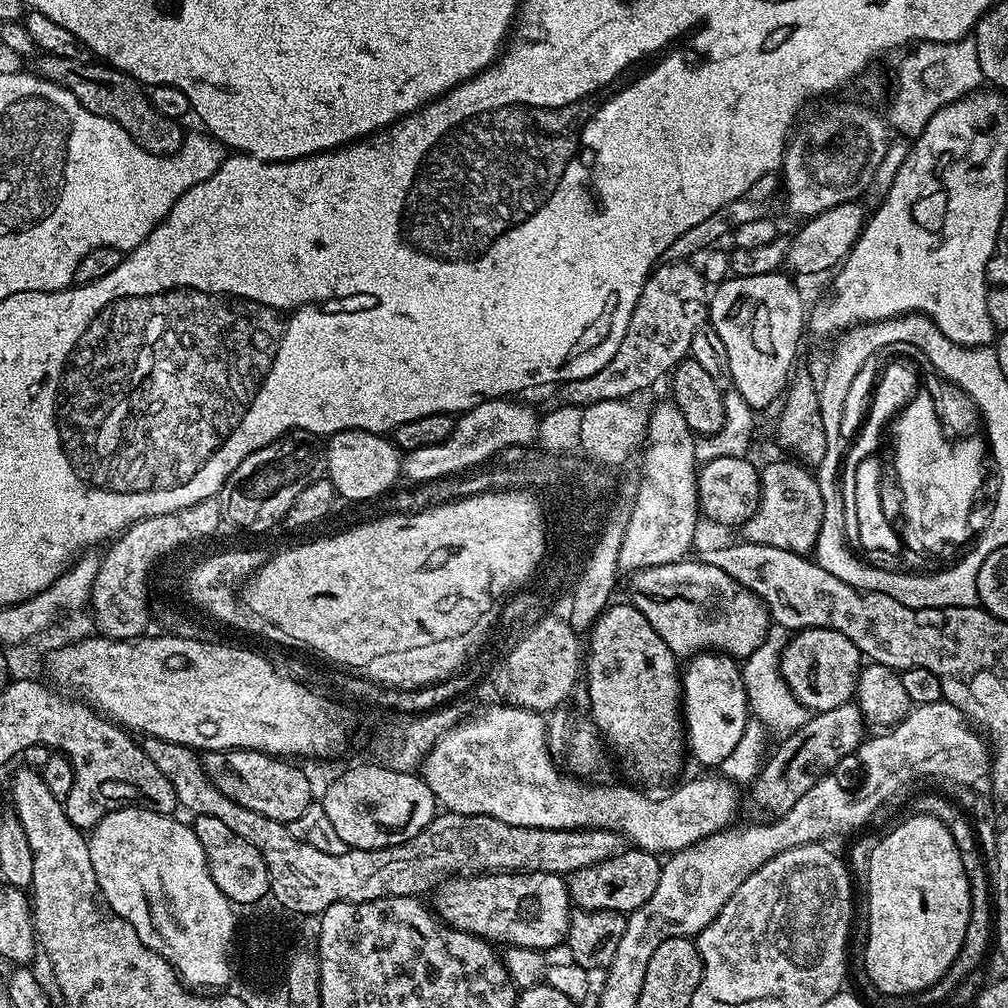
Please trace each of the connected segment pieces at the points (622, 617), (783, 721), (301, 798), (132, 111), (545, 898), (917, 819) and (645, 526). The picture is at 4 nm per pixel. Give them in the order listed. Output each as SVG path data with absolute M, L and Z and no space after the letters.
M617 602L609 603L596 621L593 622L590 631L586 636L586 680L588 676L588 704L592 707L590 719L596 726L596 731L606 741L610 747L616 751L616 756L620 760L625 760L632 767L632 772L640 780L645 780L648 784L656 784L660 780L660 756L680 756L686 752L686 732L682 727L682 672L676 663L678 657L672 652L670 646L666 644L658 636L657 630L650 626L650 622L646 620L631 602L624 604L616 604Z
M773 623L762 644L742 664L744 689L748 695L751 715L766 726L767 731L772 734L796 732L806 723L810 715L809 709L805 708L802 702L798 702L798 698L794 698L794 694L788 689L780 673L780 655L789 639L789 629Z
M245 748L206 752L202 759L210 782L214 782L226 798L238 802L238 806L246 806L246 810L254 810L254 814L274 818L279 824L294 822L294 818L299 818L314 803L312 784L307 774L287 759Z
M47 54L37 55L34 63L36 75L70 90L70 94L74 94L78 102L90 110L90 114L118 122L142 150L155 156L174 156L184 145L186 132L185 129L180 129L181 121L161 114L157 105L148 101L148 96L144 93L147 92L145 85L127 72L120 72L103 62L85 62Z
M493 872L467 878L453 876L435 889L435 896L434 911L444 923L468 932L471 936L479 936L481 940L513 948L549 950L559 944L561 947L568 935L568 920L574 911L568 899L565 877L555 876L552 872Z
M912 814L893 832L879 837L874 852L870 854L869 882L866 889L869 914L869 940L862 957L866 974L884 996L908 996L934 986L950 970L958 950L966 937L966 926L971 914L971 882L963 868L958 846L952 833L936 817Z
M664 398L661 404L650 408L646 440L640 482L635 485L635 496L630 501L625 537L618 554L620 572L624 574L685 559L696 536L696 519L699 521L702 516L696 489L697 437L671 399Z

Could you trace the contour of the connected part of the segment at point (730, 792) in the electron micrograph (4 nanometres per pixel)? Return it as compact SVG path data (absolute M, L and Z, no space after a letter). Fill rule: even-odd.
M496 702L493 708L488 708L469 720L464 718L457 722L449 732L442 734L434 742L423 762L422 779L436 795L437 805L458 814L498 818L498 822L506 822L519 828L605 828L620 833L625 841L644 852L657 854L681 852L691 844L715 836L733 823L731 820L740 808L741 789L727 777L721 774L696 776L661 800L655 800L636 788L627 788L624 784L585 782L558 767L557 761L548 750L550 732L544 720L541 713Z

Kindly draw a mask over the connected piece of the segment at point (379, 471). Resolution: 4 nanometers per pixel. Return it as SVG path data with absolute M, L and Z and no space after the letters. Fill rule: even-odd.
M342 430L326 440L326 476L344 502L372 502L397 487L402 476L402 452L387 435L366 430Z

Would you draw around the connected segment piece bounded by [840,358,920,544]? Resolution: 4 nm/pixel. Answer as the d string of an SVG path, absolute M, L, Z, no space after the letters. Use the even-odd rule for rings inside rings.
M894 358L884 364L874 385L865 419L855 438L849 443L850 448L845 449L841 463L840 493L842 494L843 504L843 529L846 532L846 540L849 544L857 543L859 536L856 501L856 472L858 466L860 466L860 462L873 457L878 452L876 450L882 440L883 432L885 435L887 426L920 390L916 368L915 361L905 358Z

